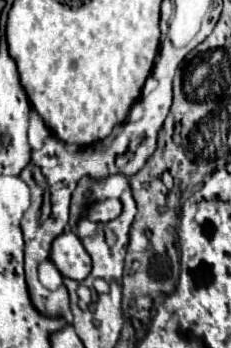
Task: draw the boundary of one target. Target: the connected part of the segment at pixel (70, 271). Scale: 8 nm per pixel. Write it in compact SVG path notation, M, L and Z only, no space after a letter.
M73 231L61 233L53 241L49 259L63 277L69 277L73 281L83 281L91 271L91 257Z

